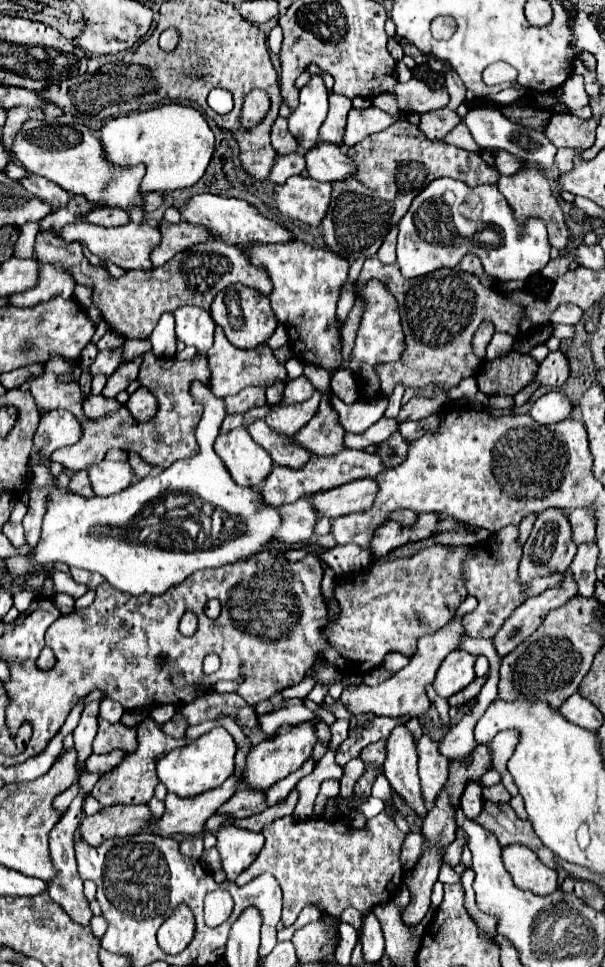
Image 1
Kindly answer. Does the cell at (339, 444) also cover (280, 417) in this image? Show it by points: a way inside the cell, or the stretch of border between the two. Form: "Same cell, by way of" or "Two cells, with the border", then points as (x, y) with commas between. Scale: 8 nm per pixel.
Two cells, with the border (292, 437), (315, 416), (317, 410), (319, 410), (322, 395)

